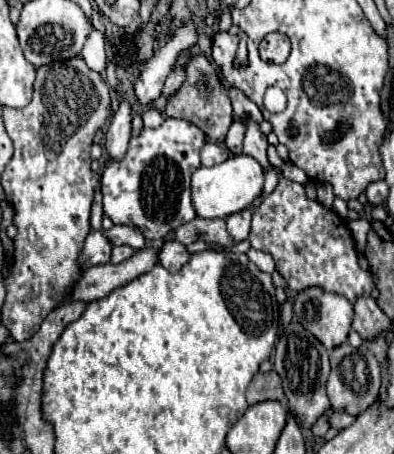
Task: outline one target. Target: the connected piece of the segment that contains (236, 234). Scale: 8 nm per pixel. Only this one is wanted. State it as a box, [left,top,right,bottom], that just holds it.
[226,210,252,242]

